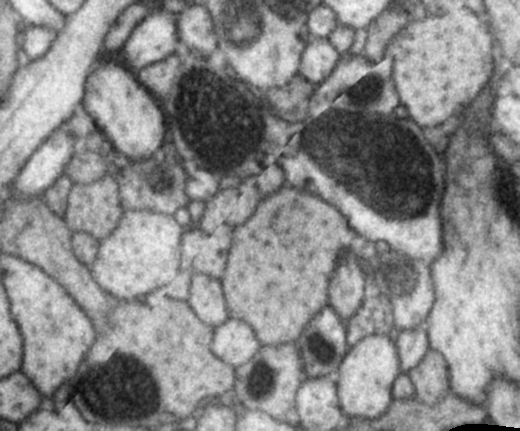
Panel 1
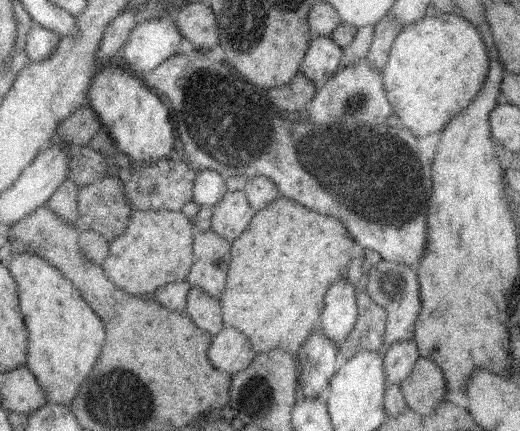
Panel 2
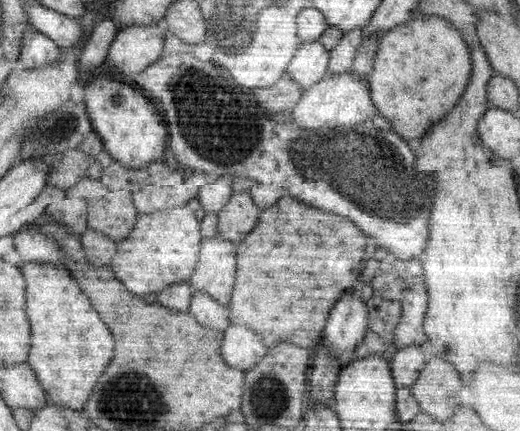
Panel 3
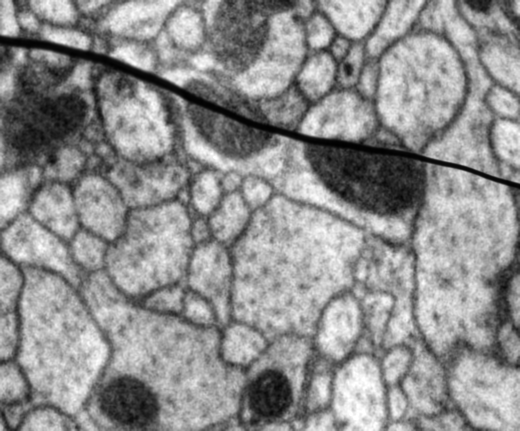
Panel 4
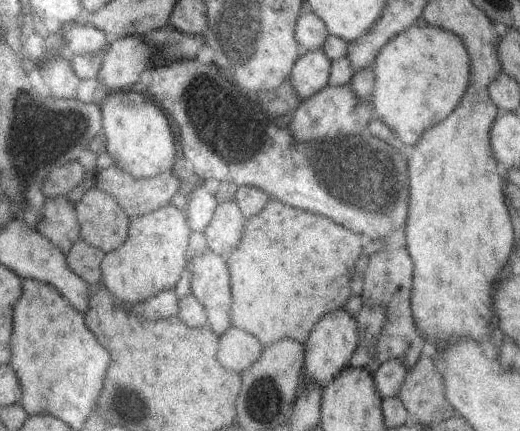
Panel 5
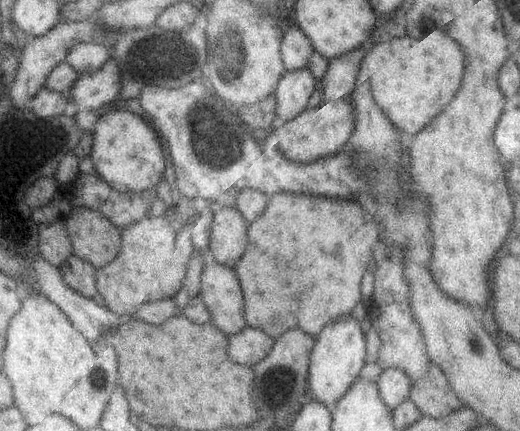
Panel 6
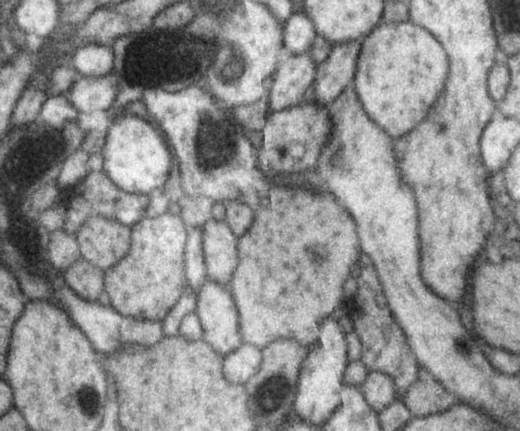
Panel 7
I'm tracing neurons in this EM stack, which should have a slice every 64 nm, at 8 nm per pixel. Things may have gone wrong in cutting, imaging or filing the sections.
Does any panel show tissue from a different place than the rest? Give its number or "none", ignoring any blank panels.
none

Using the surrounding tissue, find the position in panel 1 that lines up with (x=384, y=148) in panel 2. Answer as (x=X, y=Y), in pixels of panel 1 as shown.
(x=389, y=140)

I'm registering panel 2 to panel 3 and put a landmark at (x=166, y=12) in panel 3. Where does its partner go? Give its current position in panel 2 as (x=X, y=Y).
(x=175, y=14)

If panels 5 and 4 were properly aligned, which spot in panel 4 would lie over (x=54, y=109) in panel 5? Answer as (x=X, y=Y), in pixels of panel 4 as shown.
(x=49, y=96)

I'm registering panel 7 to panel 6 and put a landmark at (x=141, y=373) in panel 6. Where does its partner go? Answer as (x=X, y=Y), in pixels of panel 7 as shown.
(x=133, y=394)

